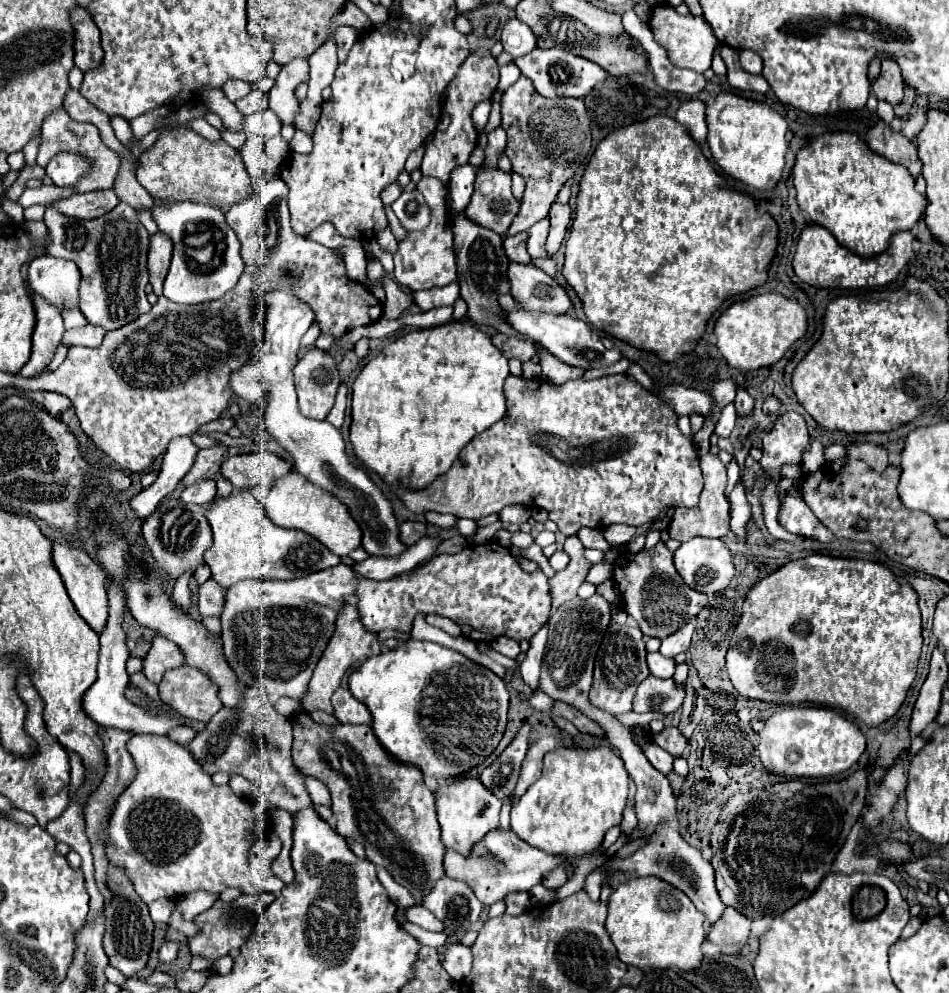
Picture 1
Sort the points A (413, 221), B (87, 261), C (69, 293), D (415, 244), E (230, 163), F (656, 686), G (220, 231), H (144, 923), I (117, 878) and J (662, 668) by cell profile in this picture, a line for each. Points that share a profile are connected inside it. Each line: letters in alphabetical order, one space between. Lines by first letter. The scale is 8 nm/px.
A
B
C
D
E
F
G
H I
J

